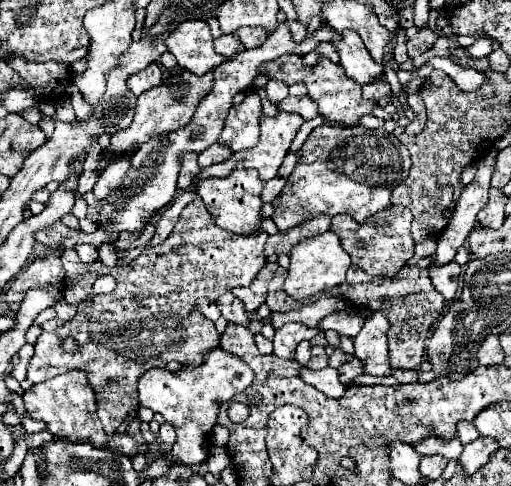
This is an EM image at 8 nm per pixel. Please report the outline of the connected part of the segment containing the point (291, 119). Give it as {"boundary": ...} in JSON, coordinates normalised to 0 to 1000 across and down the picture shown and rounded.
{"boundary":[[[550,228],[538,241],[511,237],[507,253],[511,253],[507,294],[487,311],[472,311],[464,323],[479,344],[499,344],[515,372],[526,372],[542,360],[573,282],[593,257],[593,241]]]}

